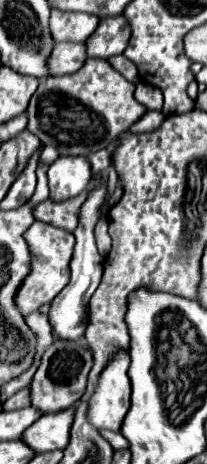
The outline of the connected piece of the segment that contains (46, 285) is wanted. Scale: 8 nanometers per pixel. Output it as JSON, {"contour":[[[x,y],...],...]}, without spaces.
{"contour":[[[34,221],[32,227],[24,233],[24,241],[28,243],[28,247],[32,251],[32,271],[26,275],[24,283],[16,291],[16,307],[20,309],[20,313],[26,319],[32,311],[38,311],[38,307],[42,303],[50,303],[66,287],[66,283],[70,279],[74,235],[64,229]]]}

